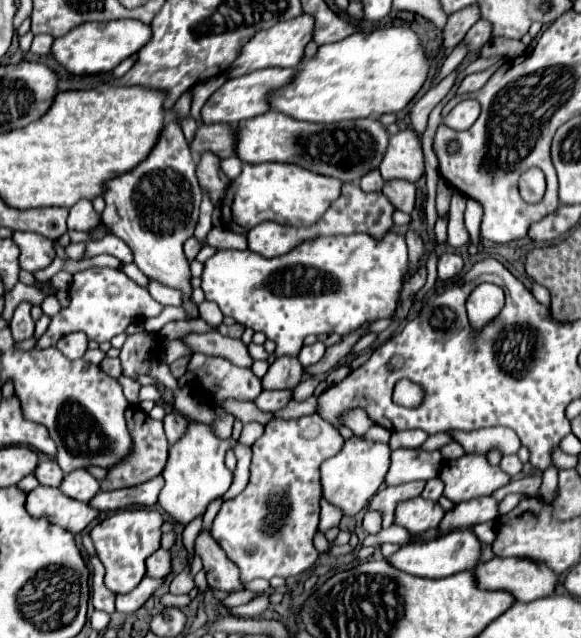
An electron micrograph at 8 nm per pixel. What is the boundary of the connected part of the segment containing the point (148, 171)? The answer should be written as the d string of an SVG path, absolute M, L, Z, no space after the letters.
M167 122L163 138L159 138L159 146L155 146L151 158L147 158L147 162L141 162L141 166L131 170L131 174L113 178L103 198L107 204L103 222L107 224L111 234L127 242L127 246L133 250L139 270L149 280L159 280L171 288L183 290L183 308L191 314L197 314L197 308L189 302L191 272L189 262L183 256L183 244L195 232L203 190L199 186L191 148L183 136L181 126L177 122Z

